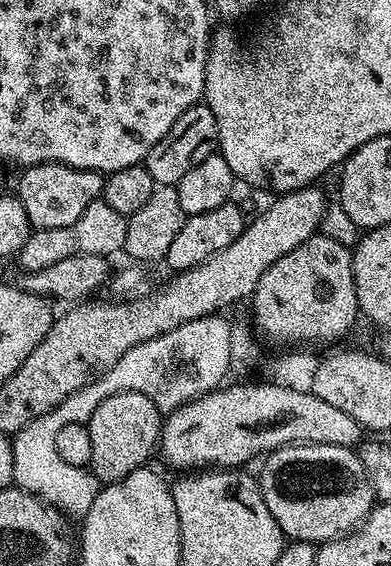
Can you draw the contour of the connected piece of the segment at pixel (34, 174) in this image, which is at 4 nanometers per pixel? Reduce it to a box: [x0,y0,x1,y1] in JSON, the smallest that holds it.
[16,162,104,230]

